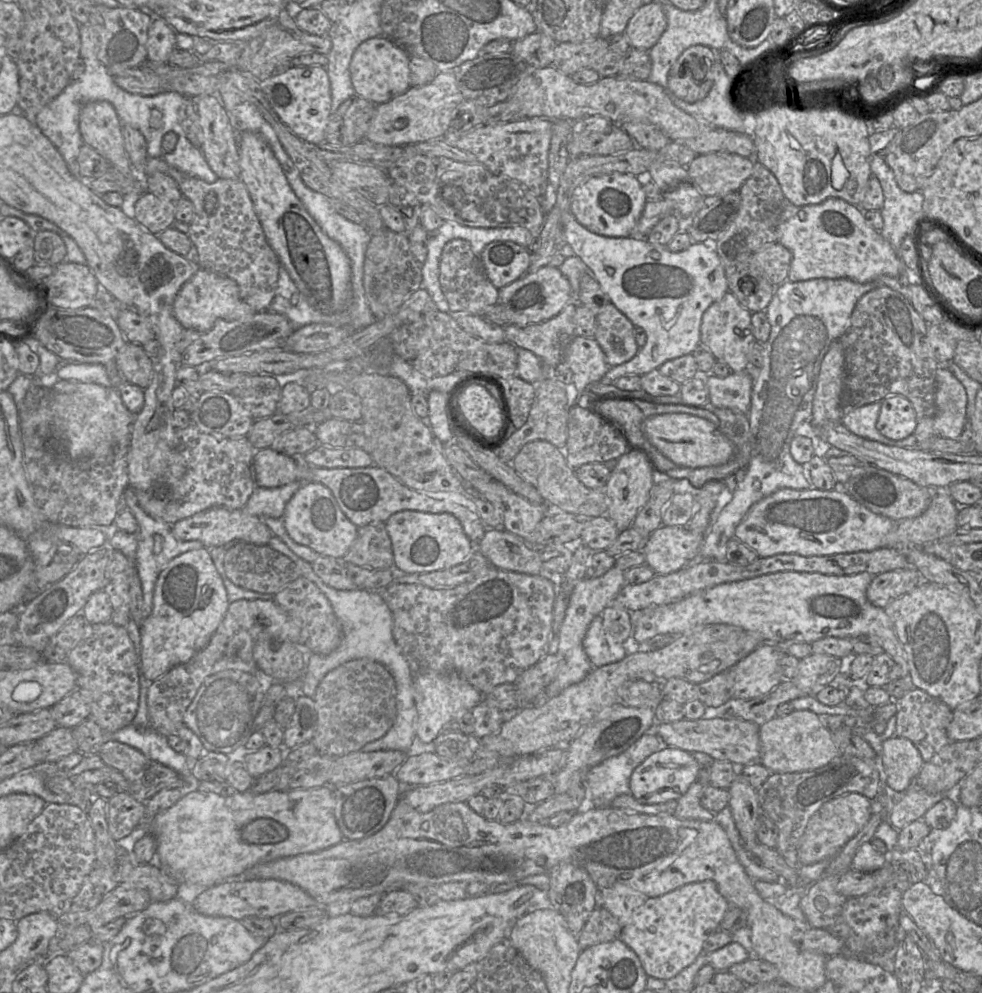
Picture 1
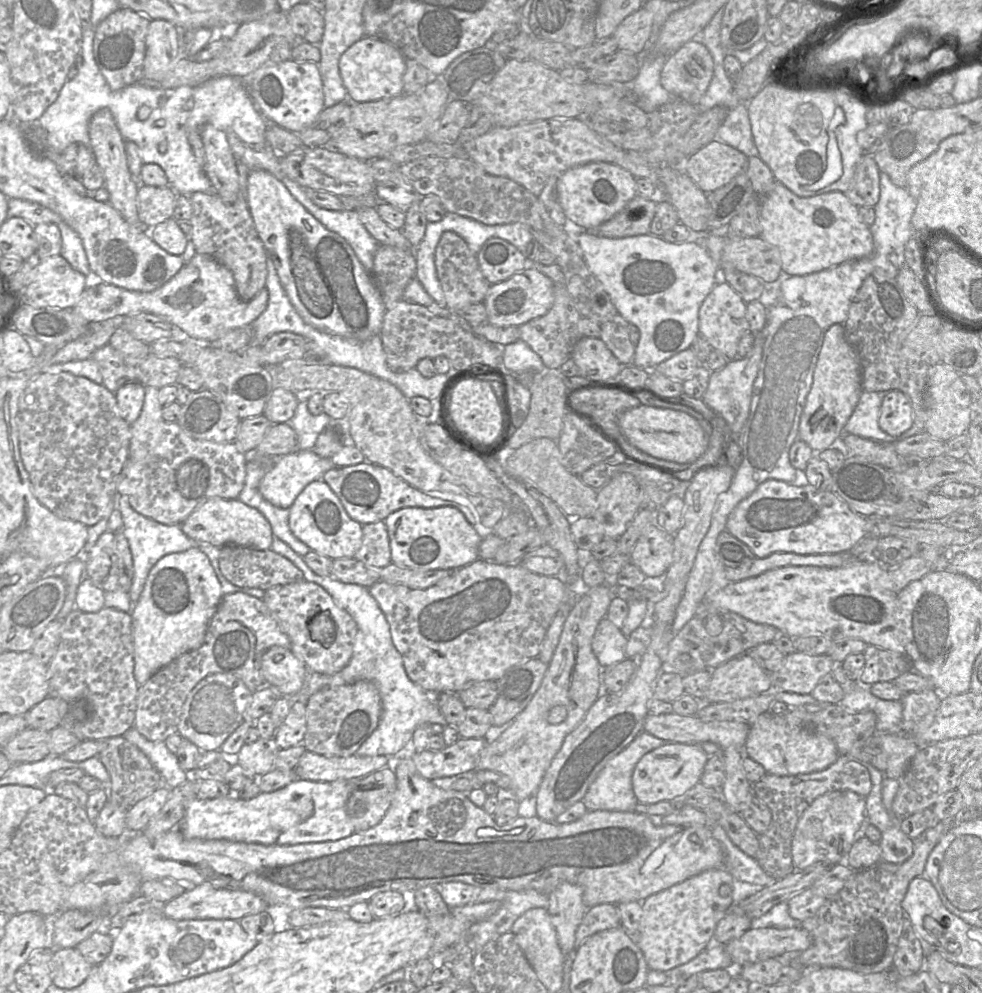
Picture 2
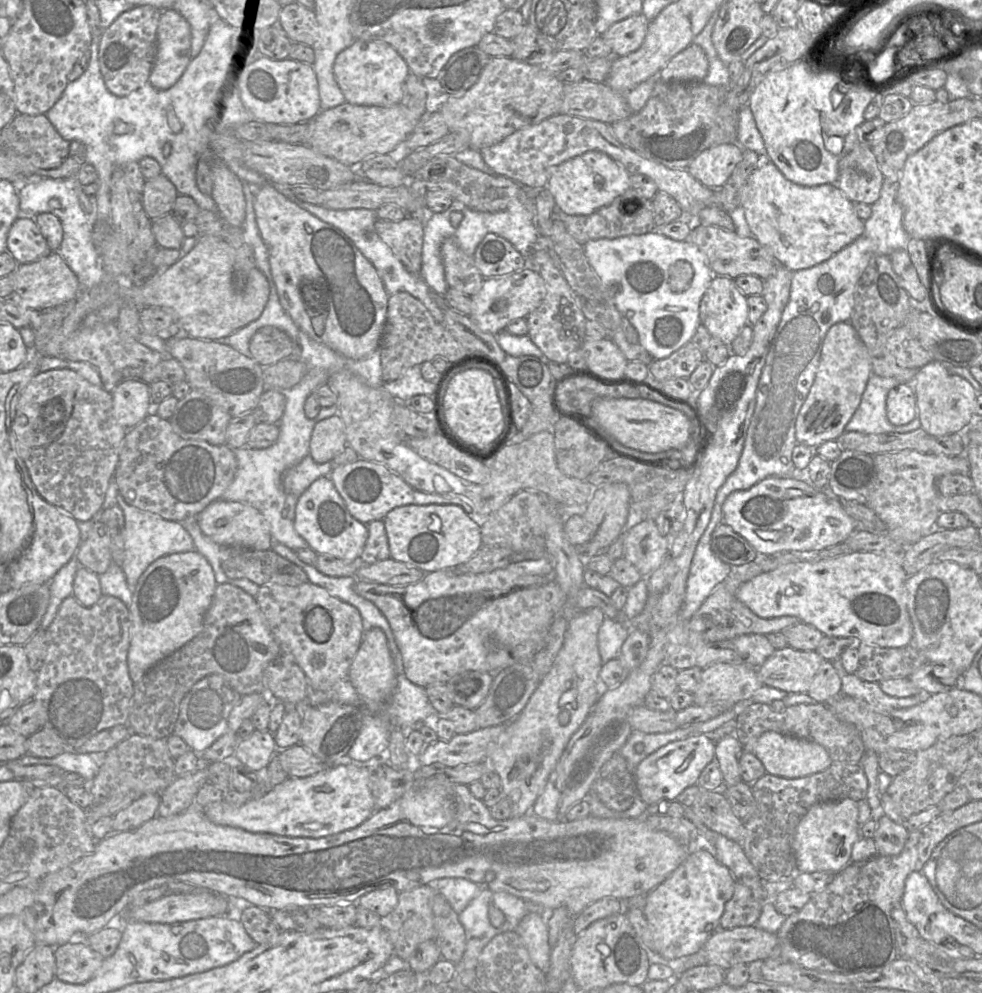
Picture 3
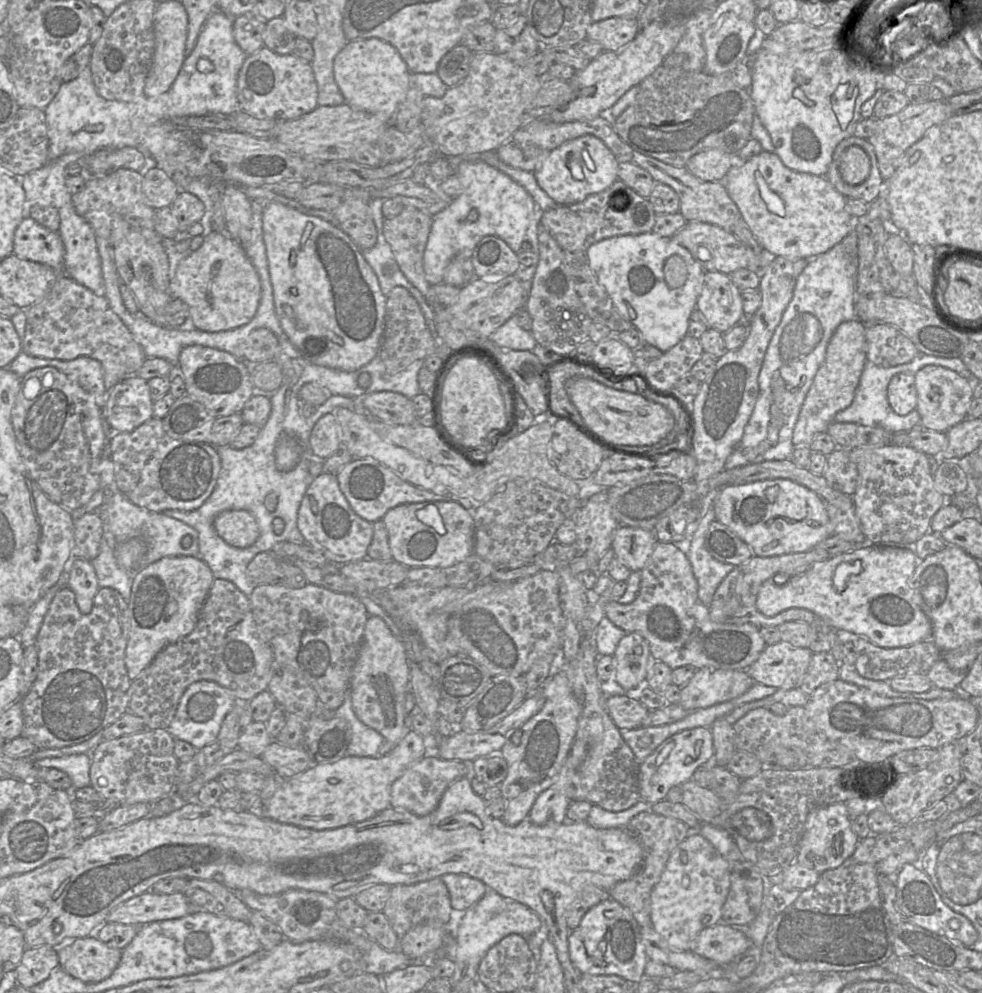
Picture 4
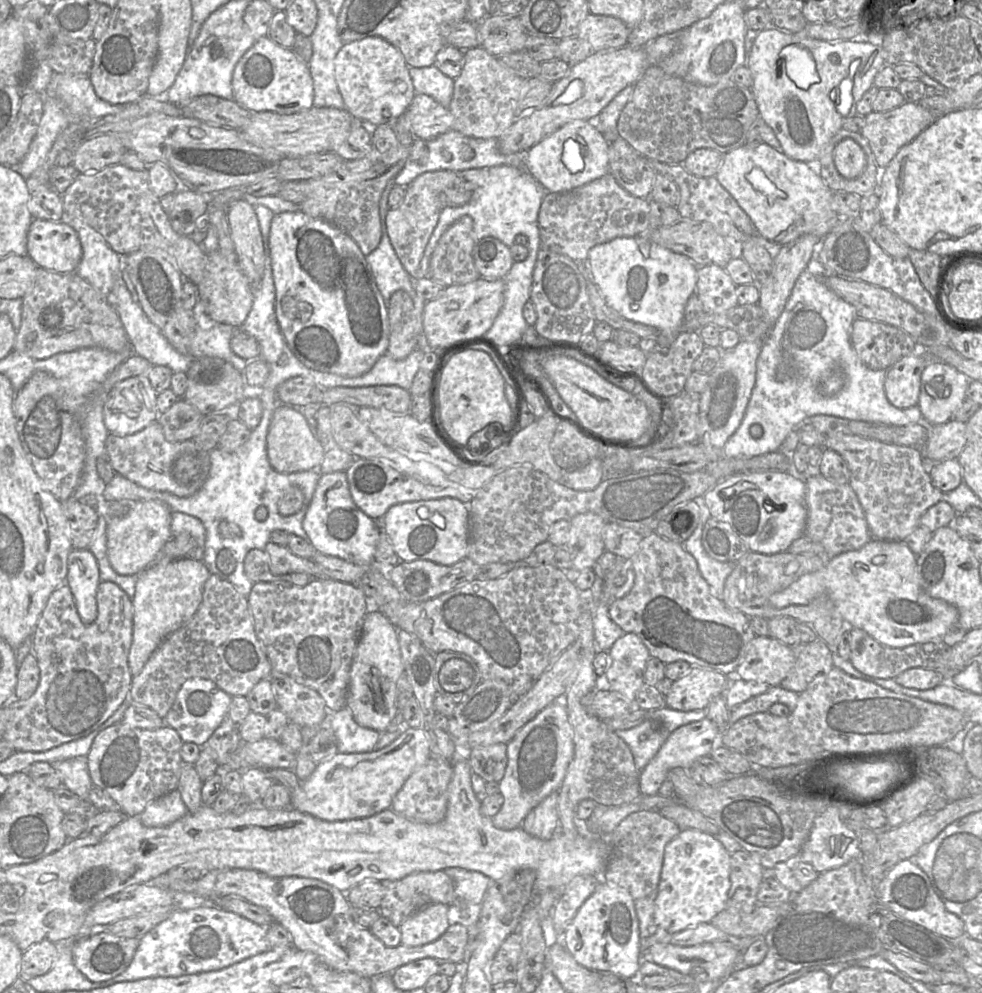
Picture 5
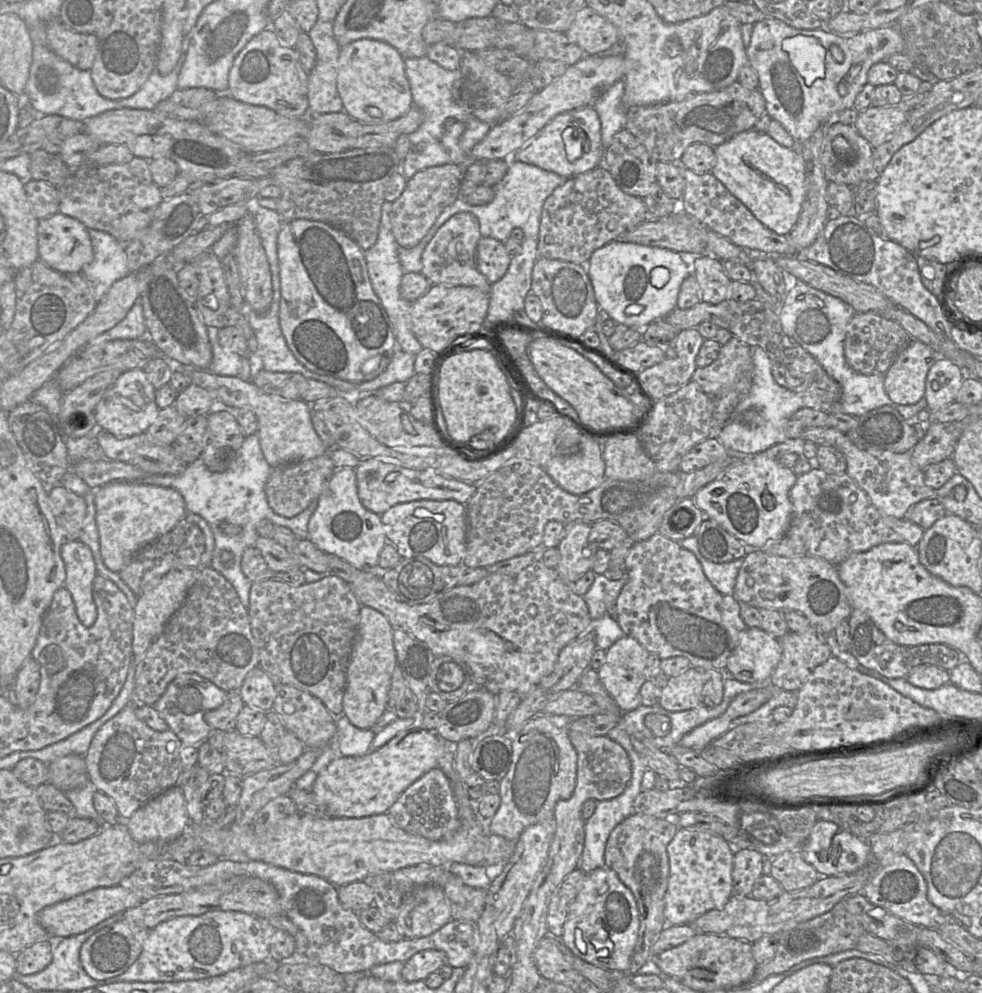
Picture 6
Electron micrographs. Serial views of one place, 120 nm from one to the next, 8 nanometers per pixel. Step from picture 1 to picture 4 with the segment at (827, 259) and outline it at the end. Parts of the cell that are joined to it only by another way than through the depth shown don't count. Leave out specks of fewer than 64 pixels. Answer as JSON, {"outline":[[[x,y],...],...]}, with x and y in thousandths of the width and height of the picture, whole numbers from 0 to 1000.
{"outline":[[[776,151],[774,155],[759,163],[749,162],[737,179],[736,185],[741,193],[741,196],[752,208],[757,223],[760,225],[777,251],[785,257],[796,258],[803,262],[830,260],[833,257],[841,255],[851,246],[855,245],[870,231],[871,222],[862,208],[862,199],[847,187],[840,177],[831,177],[828,175],[808,172],[800,168],[788,153]]]}

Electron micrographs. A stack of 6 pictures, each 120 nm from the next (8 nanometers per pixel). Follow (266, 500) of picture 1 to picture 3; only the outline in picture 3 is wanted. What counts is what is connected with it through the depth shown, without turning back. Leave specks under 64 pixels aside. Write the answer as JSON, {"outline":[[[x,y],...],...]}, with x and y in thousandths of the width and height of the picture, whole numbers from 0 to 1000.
{"outline":[[[314,457],[307,465],[289,475],[288,492],[293,497],[305,499],[322,482],[335,479],[339,471],[338,464],[323,466]]]}

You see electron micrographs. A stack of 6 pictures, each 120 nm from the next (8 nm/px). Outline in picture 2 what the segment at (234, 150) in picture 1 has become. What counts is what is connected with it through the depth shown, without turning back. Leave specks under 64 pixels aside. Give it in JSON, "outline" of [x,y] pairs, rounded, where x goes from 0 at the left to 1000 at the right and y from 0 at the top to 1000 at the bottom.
{"outline":[[[210,125],[205,129],[209,148],[208,172],[222,197],[231,205],[243,198],[243,176],[241,162],[235,152],[230,135]]]}

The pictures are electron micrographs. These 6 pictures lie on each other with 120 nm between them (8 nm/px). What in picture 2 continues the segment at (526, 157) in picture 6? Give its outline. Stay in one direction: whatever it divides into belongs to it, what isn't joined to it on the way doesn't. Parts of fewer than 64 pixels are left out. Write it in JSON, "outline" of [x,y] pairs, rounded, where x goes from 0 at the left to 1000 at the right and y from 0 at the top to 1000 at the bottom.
{"outline":[[[602,163],[574,172],[567,182],[568,203],[576,219],[595,232],[604,232],[622,221],[649,196],[648,179],[636,170]]]}

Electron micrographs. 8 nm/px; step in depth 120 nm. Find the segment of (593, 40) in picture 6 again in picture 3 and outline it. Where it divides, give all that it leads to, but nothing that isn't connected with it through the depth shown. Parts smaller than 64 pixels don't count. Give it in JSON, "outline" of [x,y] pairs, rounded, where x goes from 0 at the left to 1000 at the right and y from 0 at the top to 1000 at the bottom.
{"outline":[[[655,13],[647,14],[625,23],[610,36],[621,45],[624,56],[636,56],[652,48],[661,22]]]}

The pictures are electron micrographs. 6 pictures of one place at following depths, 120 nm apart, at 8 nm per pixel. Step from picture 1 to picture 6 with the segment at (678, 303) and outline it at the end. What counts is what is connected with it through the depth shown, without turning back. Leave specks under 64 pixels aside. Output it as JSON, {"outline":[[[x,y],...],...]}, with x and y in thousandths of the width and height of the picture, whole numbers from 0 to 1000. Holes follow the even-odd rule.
{"outline":[[[625,242],[606,252],[599,262],[598,276],[602,283],[605,298],[615,317],[645,331],[656,331],[668,322],[675,322],[687,310],[696,282],[704,276],[704,271],[693,261],[691,254],[665,248],[657,248],[635,242]],[[667,269],[676,269],[681,273],[681,282],[675,289],[667,289],[663,283],[663,273]]]}

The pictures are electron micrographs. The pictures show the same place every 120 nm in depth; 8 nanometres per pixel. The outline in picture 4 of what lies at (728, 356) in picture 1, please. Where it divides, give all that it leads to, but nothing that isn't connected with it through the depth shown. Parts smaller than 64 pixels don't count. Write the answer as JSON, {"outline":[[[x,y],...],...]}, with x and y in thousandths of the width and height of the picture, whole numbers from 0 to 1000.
{"outline":[[[719,273],[710,309],[722,330],[739,335],[760,318],[755,293],[740,276]]]}

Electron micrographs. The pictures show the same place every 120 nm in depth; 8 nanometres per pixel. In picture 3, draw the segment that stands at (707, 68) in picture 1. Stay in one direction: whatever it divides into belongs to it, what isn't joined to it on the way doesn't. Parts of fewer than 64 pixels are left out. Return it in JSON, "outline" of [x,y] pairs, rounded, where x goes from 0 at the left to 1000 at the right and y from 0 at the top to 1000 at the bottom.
{"outline":[[[704,43],[683,58],[672,72],[675,82],[716,82],[722,69],[717,49]]]}

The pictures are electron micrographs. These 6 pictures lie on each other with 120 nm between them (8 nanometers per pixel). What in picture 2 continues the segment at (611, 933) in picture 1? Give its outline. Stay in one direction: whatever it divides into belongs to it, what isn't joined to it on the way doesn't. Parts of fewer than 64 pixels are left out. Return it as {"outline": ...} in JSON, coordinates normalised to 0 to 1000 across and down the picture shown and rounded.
{"outline":[[[615,909],[598,914],[586,941],[586,956],[600,943],[631,933],[628,911]]]}

